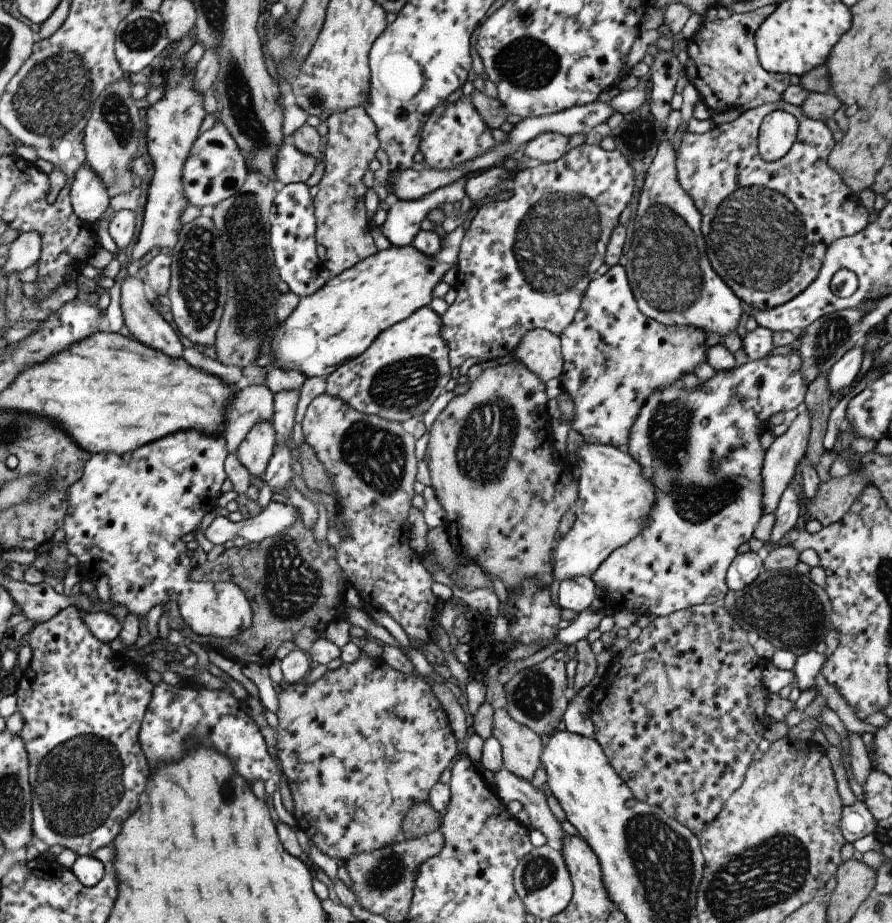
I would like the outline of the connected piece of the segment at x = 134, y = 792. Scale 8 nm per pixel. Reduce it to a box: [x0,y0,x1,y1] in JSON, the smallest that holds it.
[14,607,154,857]

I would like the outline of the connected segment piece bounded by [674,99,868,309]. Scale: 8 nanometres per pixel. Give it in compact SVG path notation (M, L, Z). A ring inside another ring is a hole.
M781 99L774 103L767 103L751 110L743 111L743 114L739 114L731 122L715 124L708 132L698 134L685 131L680 138L679 147L674 152L676 179L683 187L683 190L691 197L695 208L700 214L700 231L704 238L704 249L706 250L707 260L711 268L715 271L715 274L718 274L718 277L723 279L723 282L735 293L735 296L739 300L743 300L745 304L749 304L753 309L770 309L779 306L791 300L800 292L803 292L817 276L824 252L829 244L837 239L847 238L849 235L863 230L867 224L868 214L860 204L859 197L853 194L852 190L848 186L845 186L841 177L827 166L826 158L831 147L834 145L835 138L837 138L837 135L834 135L829 130L825 122L814 121L803 116L798 106L787 104ZM773 111L785 111L795 117L797 121L796 137L791 148L782 157L774 161L764 161L758 153L756 136L758 135L758 128L763 118Z

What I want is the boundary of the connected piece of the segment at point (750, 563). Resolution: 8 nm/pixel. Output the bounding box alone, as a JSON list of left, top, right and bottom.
[725,551,762,591]

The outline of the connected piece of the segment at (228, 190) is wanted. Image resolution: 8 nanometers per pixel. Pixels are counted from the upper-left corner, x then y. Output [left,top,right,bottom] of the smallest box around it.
[182,120,248,206]

